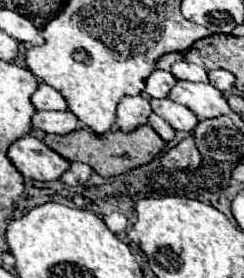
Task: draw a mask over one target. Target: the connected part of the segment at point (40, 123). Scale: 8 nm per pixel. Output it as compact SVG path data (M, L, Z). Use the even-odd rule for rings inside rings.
M37 111L31 119L35 131L67 135L77 129L77 117L71 111Z

